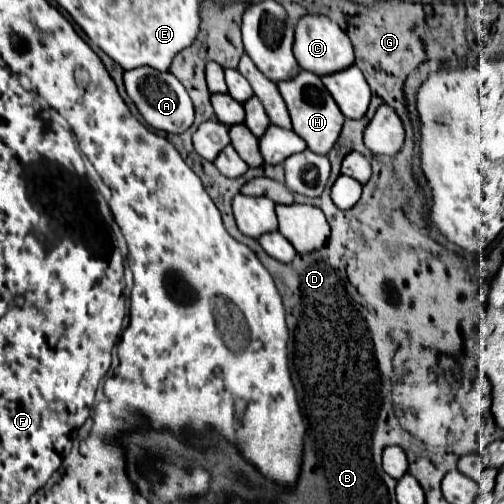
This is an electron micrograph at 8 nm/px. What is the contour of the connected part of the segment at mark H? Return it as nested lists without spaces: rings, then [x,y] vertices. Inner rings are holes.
[[[300,71],[296,77],[282,81],[278,85],[278,91],[288,107],[294,133],[298,133],[314,153],[326,155],[334,147],[334,141],[338,139],[338,135],[342,131],[344,117],[342,117],[338,105],[334,105],[334,99],[330,97],[330,93],[326,93],[326,87],[322,85],[320,77],[310,71]]]

